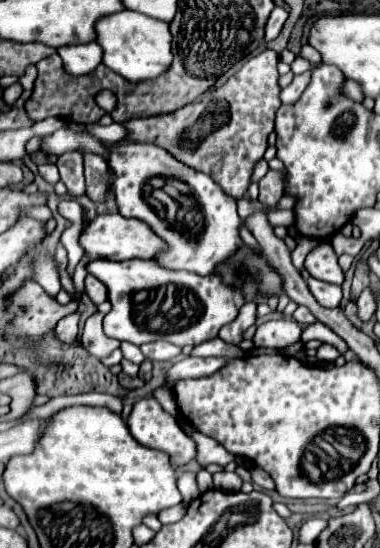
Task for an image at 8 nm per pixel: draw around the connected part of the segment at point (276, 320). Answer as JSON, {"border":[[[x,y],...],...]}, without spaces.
{"border":[[[277,311],[258,318],[256,326],[256,334],[252,342],[258,348],[290,346],[300,340],[300,332],[302,332],[302,326],[296,320],[284,318],[284,315]]]}

